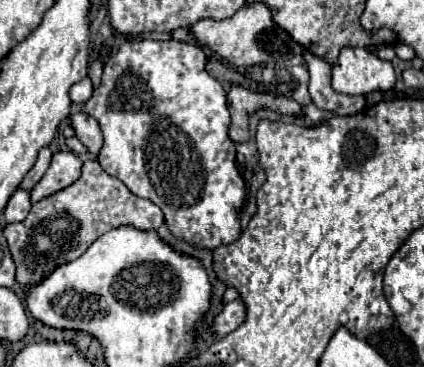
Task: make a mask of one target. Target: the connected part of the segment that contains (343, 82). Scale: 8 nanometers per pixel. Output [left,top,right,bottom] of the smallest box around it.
[333,48,395,94]

